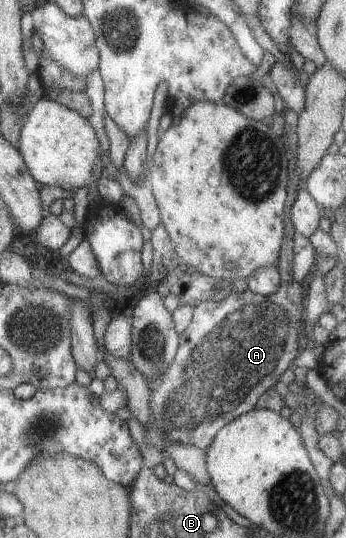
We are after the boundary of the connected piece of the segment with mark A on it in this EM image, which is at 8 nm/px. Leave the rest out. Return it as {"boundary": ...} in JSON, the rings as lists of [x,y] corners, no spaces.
{"boundary":[[[290,281],[289,283],[280,282],[274,292],[273,298],[252,292],[247,288],[242,292],[233,289],[232,292],[228,293],[219,301],[198,302],[194,307],[193,315],[188,326],[178,335],[178,346],[174,358],[168,363],[168,366],[165,366],[165,369],[160,374],[157,374],[155,377],[144,377],[149,390],[149,413],[152,415],[152,423],[143,426],[147,445],[156,450],[164,451],[165,447],[171,443],[180,443],[181,445],[195,446],[197,449],[206,451],[208,445],[211,443],[212,437],[221,426],[233,421],[236,417],[239,417],[240,414],[250,412],[254,409],[260,395],[265,390],[274,387],[274,384],[276,384],[282,372],[284,372],[286,368],[290,368],[292,360],[299,354],[298,334],[300,334],[301,329],[305,326],[305,318],[303,315],[305,297],[306,291],[304,284]]]}

